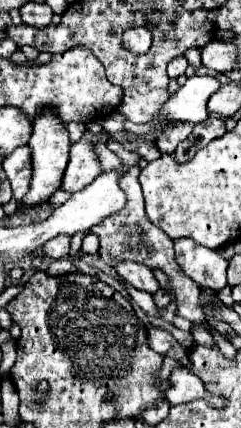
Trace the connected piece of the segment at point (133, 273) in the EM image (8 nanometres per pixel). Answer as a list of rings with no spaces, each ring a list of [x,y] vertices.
[[[120,262],[116,266],[116,272],[124,280],[128,280],[134,288],[144,290],[148,294],[154,294],[160,288],[154,272],[150,268],[146,268],[146,266],[142,266],[142,264],[138,264],[138,262]]]

